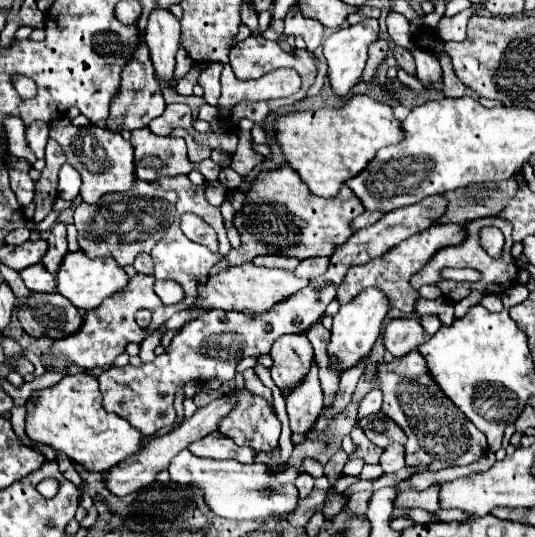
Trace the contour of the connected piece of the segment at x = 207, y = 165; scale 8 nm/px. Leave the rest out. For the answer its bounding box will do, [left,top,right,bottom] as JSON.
[130,129,221,182]

